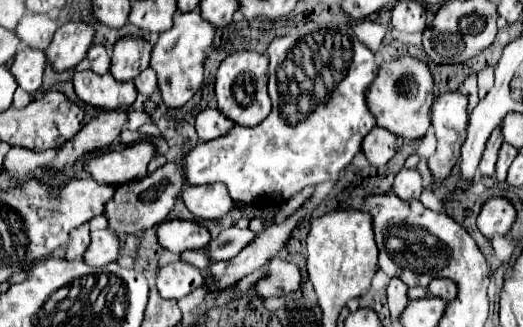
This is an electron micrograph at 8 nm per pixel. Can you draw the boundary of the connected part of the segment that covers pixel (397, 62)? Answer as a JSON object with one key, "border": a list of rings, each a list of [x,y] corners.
{"border":[[[395,57],[391,61],[383,61],[379,65],[377,79],[373,79],[365,91],[365,99],[379,127],[405,139],[421,139],[431,125],[427,111],[433,103],[433,75],[429,67],[415,57]]]}

